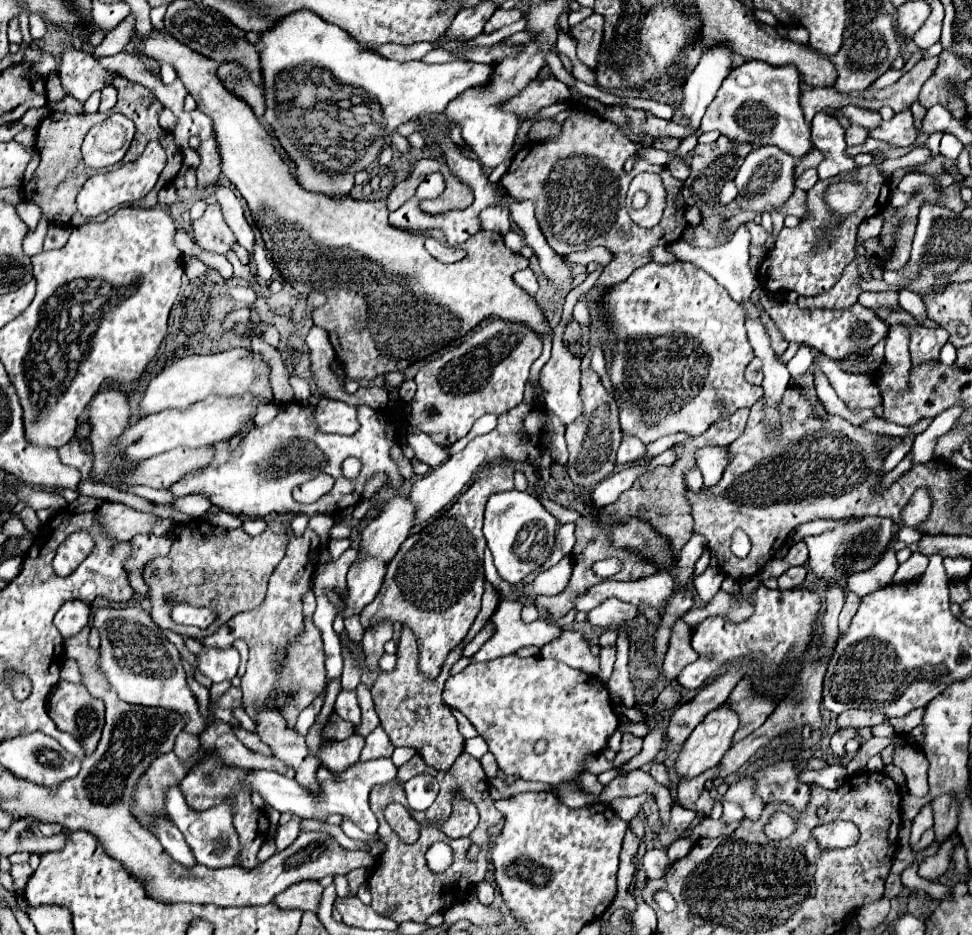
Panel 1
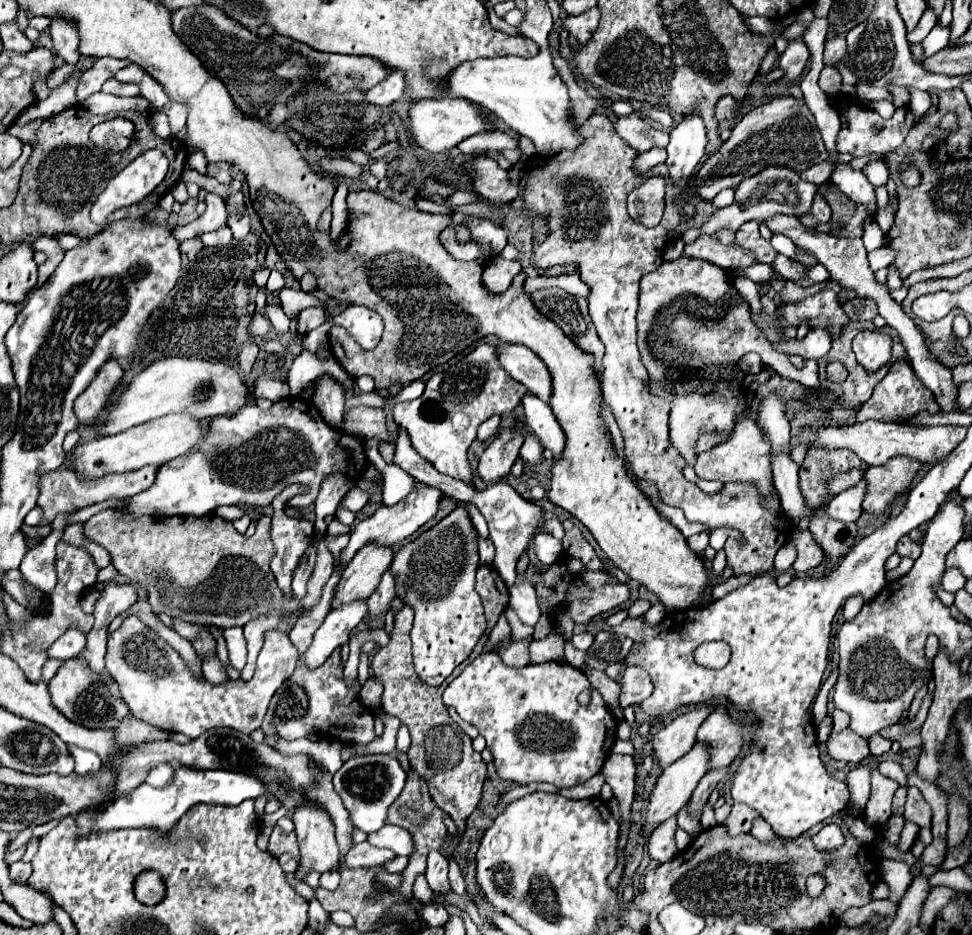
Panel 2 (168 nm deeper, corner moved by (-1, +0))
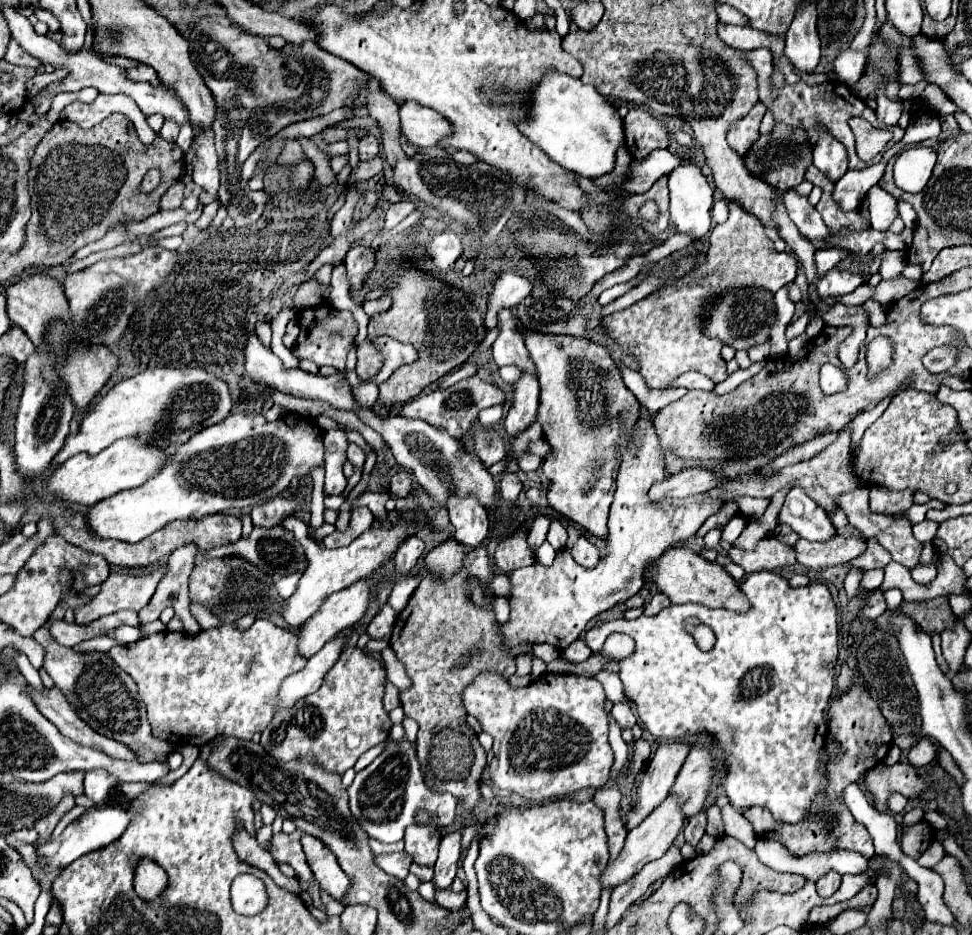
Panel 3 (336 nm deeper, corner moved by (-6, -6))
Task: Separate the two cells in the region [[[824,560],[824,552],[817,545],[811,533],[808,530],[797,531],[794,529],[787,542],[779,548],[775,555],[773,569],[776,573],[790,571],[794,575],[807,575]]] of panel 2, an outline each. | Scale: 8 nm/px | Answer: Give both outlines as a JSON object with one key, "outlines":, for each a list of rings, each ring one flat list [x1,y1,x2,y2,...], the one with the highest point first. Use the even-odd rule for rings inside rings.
{"outlines":[[[794,529,788,540,796,547,797,559,792,565,790,571,792,574,807,575,825,560,822,548,817,545,808,530,797,531]],[[787,540,775,555,773,569,776,573,789,572,796,559,796,547]]]}

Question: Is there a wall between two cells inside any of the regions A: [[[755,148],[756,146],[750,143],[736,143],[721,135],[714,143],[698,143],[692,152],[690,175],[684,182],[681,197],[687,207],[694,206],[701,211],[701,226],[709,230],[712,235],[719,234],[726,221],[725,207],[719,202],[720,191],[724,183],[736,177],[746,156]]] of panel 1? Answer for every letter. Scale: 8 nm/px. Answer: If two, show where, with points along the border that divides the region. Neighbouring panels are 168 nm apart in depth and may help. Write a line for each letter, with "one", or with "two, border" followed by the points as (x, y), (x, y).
A: one

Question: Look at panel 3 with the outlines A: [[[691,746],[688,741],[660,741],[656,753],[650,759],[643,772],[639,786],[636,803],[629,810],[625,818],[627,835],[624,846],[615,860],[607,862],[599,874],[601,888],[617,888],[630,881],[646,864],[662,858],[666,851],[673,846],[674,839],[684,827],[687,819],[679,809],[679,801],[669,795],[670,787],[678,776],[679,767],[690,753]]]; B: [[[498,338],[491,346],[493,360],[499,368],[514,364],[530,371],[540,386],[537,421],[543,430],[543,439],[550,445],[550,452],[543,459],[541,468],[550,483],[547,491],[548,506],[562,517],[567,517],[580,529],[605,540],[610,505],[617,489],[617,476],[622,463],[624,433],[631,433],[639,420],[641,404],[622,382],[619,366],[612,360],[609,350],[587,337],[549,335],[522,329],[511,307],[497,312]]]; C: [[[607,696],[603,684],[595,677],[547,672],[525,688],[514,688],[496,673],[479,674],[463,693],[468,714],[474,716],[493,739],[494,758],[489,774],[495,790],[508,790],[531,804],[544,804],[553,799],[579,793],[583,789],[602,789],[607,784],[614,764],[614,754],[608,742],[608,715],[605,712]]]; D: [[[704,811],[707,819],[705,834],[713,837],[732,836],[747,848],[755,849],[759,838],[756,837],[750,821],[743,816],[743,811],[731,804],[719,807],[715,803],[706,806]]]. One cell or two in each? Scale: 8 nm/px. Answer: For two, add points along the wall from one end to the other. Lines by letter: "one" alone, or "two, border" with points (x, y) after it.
A: two, border (669, 795), (637, 826), (627, 831)
B: two, border (519, 326), (518, 329), (524, 337), (524, 345), (535, 374)
C: one
D: two, border (720, 807), (719, 814), (725, 834)

